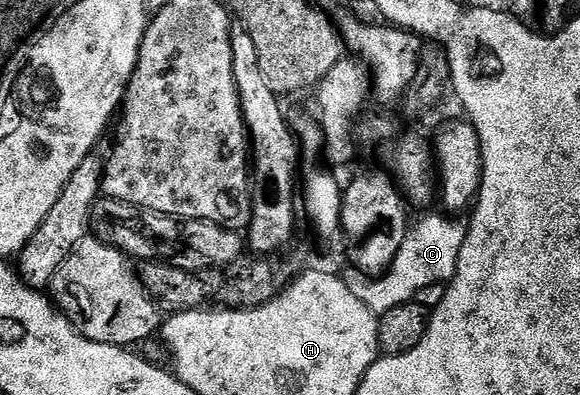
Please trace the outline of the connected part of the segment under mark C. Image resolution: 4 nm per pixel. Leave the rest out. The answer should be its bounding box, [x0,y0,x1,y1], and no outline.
[341,214,469,316]

